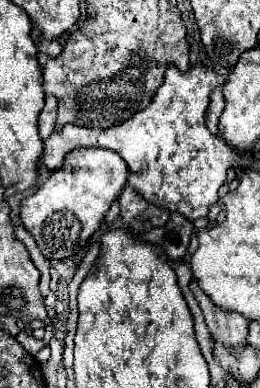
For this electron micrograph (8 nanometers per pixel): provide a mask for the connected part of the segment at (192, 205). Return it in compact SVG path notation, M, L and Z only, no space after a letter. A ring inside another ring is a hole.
M171 65L165 71L163 85L157 89L153 101L149 103L149 107L145 107L145 111L139 111L131 119L109 129L65 125L61 133L53 131L51 137L45 139L41 163L47 169L59 169L65 161L65 155L75 149L111 149L125 159L129 167L127 185L133 187L141 197L145 197L153 205L167 207L169 211L179 211L189 221L205 217L209 213L209 207L219 199L217 191L225 181L227 169L233 163L241 161L241 155L237 151L227 147L205 127L209 95L217 85L223 83L225 79L221 75L201 65L195 65L185 73L173 69ZM175 179L177 189L169 191L169 183L173 183Z

